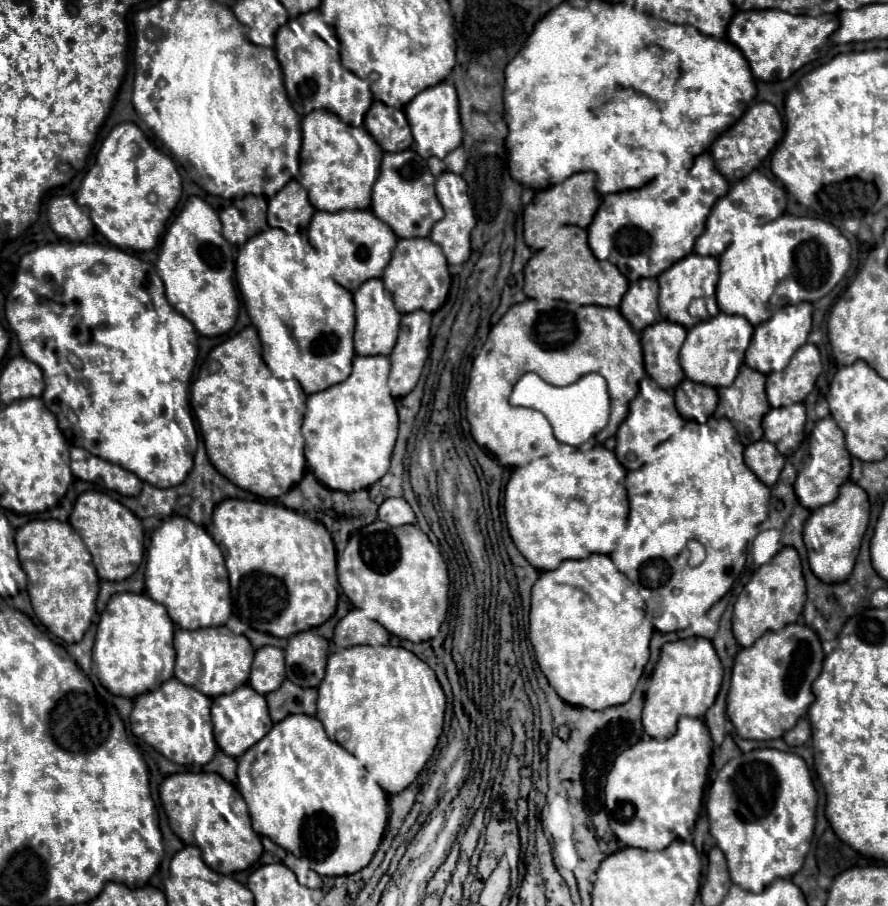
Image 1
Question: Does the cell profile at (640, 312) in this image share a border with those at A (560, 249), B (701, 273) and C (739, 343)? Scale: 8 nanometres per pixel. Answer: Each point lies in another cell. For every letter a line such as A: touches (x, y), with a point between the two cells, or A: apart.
A: touches (623, 295)
B: touches (657, 298)
C: apart

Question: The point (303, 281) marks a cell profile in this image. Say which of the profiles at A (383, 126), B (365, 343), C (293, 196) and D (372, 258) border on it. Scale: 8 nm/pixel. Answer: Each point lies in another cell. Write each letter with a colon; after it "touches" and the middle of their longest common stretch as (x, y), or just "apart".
A: apart
B: touches (354, 324)
C: touches (283, 218)
D: touches (327, 254)

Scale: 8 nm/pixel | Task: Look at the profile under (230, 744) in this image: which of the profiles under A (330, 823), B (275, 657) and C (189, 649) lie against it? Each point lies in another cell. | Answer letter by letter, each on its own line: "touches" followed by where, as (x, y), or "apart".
A: touches (256, 742)
B: touches (255, 689)
C: touches (231, 691)

